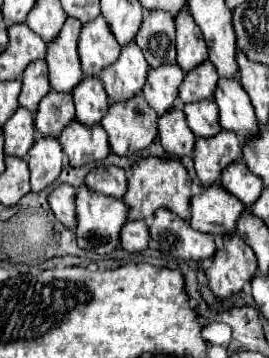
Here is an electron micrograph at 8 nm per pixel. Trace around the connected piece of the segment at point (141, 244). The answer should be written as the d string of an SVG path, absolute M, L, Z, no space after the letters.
M126 220L122 230L120 230L120 244L128 252L142 252L148 248L150 234L148 234L148 224L142 220Z

